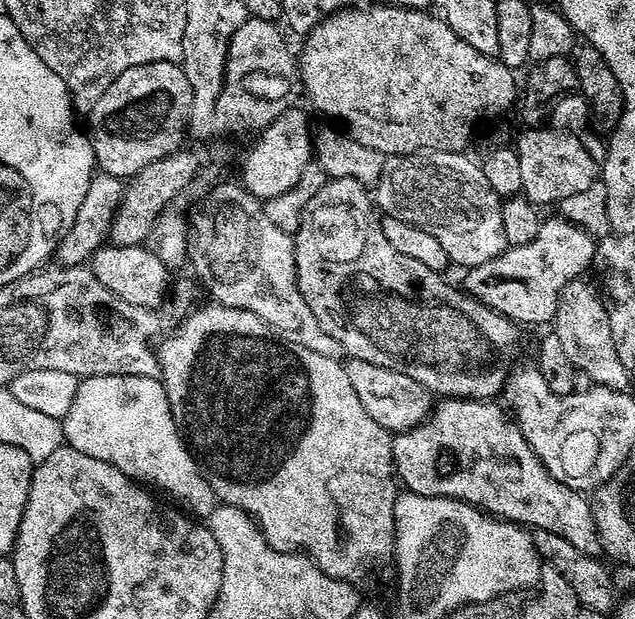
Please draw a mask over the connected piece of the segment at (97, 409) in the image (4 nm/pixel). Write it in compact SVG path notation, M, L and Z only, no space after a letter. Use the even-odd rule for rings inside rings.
M123 374L83 378L78 384L76 400L72 400L72 408L68 408L66 417L61 419L61 423L65 445L76 448L76 452L84 452L84 456L104 460L128 477L137 479L139 483L155 491L163 490L168 497L175 498L170 500L185 508L191 515L208 516L214 511L216 499L212 488L202 467L198 465L191 447L178 431L178 425L172 416L172 408L168 404L166 389L158 378Z

